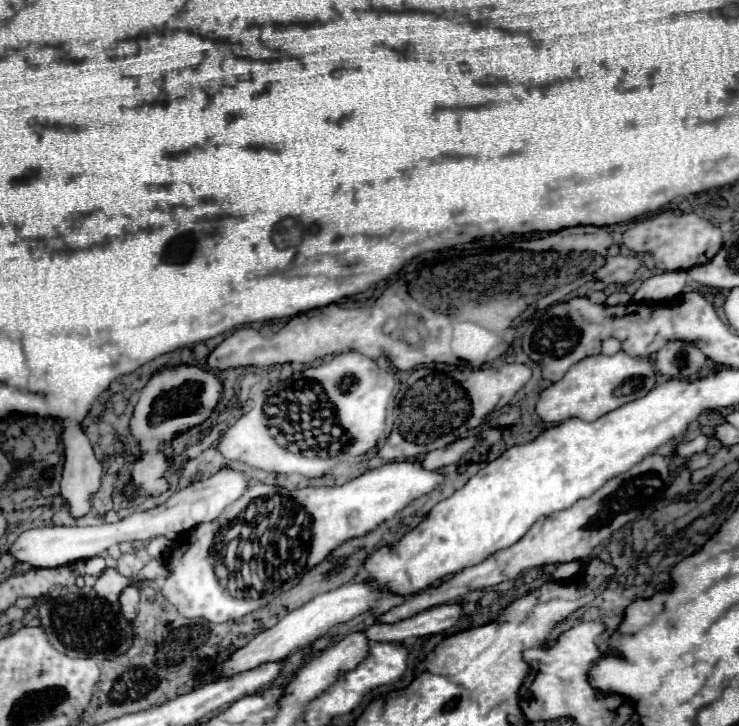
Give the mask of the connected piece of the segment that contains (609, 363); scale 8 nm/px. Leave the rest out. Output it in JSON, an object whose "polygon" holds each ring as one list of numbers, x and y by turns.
{"polygon":[[624,352,614,356,588,356,576,362,566,376,546,388,540,394,536,404,536,412,544,422,562,422,566,418,580,418,580,420,596,420,632,400,642,398,648,394,656,384,656,368,652,362,642,362,642,358,632,358]]}

